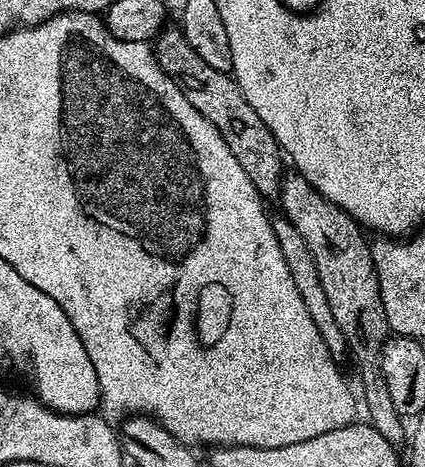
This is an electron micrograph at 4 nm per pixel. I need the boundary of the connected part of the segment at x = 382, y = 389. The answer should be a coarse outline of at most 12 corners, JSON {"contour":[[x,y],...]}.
{"contour":[[309,180],[278,205],[301,232],[359,369],[366,417],[393,447],[405,419],[381,372],[389,337],[364,227]]}

